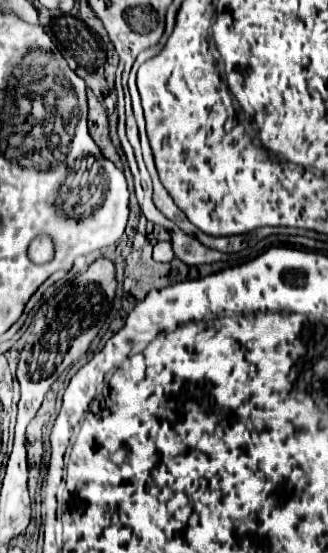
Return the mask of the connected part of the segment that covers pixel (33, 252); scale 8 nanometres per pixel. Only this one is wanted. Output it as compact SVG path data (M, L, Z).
M46 234L38 236L36 240L32 240L32 244L28 248L28 256L34 264L46 264L54 256L54 240Z

